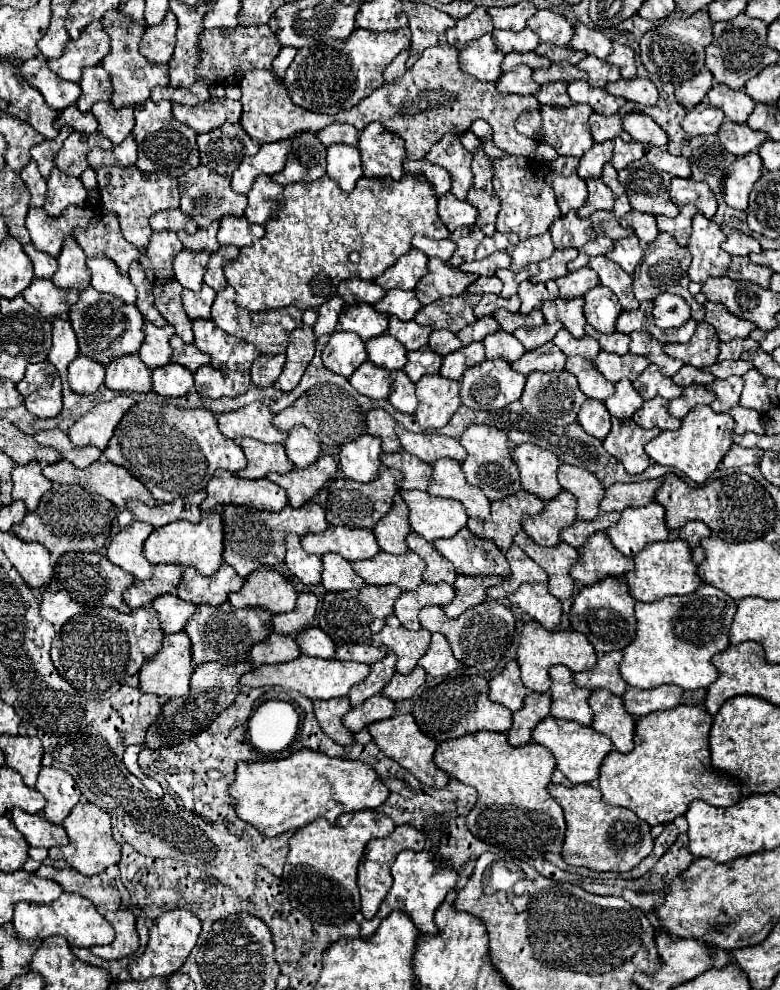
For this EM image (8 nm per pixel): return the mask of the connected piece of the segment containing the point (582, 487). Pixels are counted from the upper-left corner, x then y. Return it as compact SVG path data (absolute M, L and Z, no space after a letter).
M561 465L557 479L565 491L575 495L579 519L595 519L599 515L599 501L605 493L605 487L593 473L585 471L583 467Z

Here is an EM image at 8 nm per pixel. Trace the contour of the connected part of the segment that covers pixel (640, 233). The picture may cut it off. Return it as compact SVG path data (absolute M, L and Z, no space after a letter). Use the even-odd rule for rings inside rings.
M631 209L629 213L625 213L625 215L619 219L619 223L621 223L623 227L635 229L639 241L645 243L645 245L649 245L649 243L659 235L655 217L653 217L653 215L647 215L647 213L639 213L639 211L633 211L633 209Z

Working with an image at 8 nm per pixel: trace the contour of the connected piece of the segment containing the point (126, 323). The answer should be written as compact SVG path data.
M87 287L79 293L77 303L69 309L69 319L73 323L73 329L79 341L79 351L103 365L107 365L117 355L137 353L143 343L141 327L145 319L141 317L137 307L125 303L115 295L99 293L93 287Z

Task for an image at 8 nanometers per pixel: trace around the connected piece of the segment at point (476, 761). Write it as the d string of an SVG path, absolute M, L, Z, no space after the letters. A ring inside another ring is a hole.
M479 731L461 739L443 741L437 747L433 761L449 777L477 789L479 799L465 819L467 829L477 839L501 847L515 859L561 851L565 819L557 801L547 793L547 783L555 771L555 759L545 747L533 741L511 747L505 733Z

